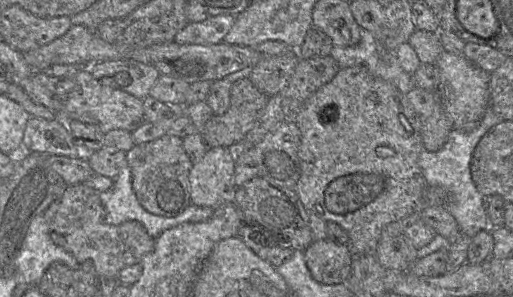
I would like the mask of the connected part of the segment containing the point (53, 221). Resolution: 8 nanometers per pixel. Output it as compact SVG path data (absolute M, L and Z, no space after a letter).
M86 184L68 186L43 215L52 241L71 253L84 269L93 271L97 277L117 278L123 268L141 263L144 256L153 250L155 238L135 220L119 225L107 224L100 193Z

